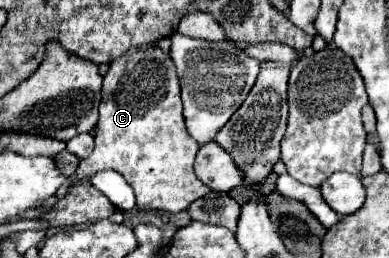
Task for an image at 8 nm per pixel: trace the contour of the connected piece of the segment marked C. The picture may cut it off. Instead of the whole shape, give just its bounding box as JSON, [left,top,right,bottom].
[72,44,210,214]

